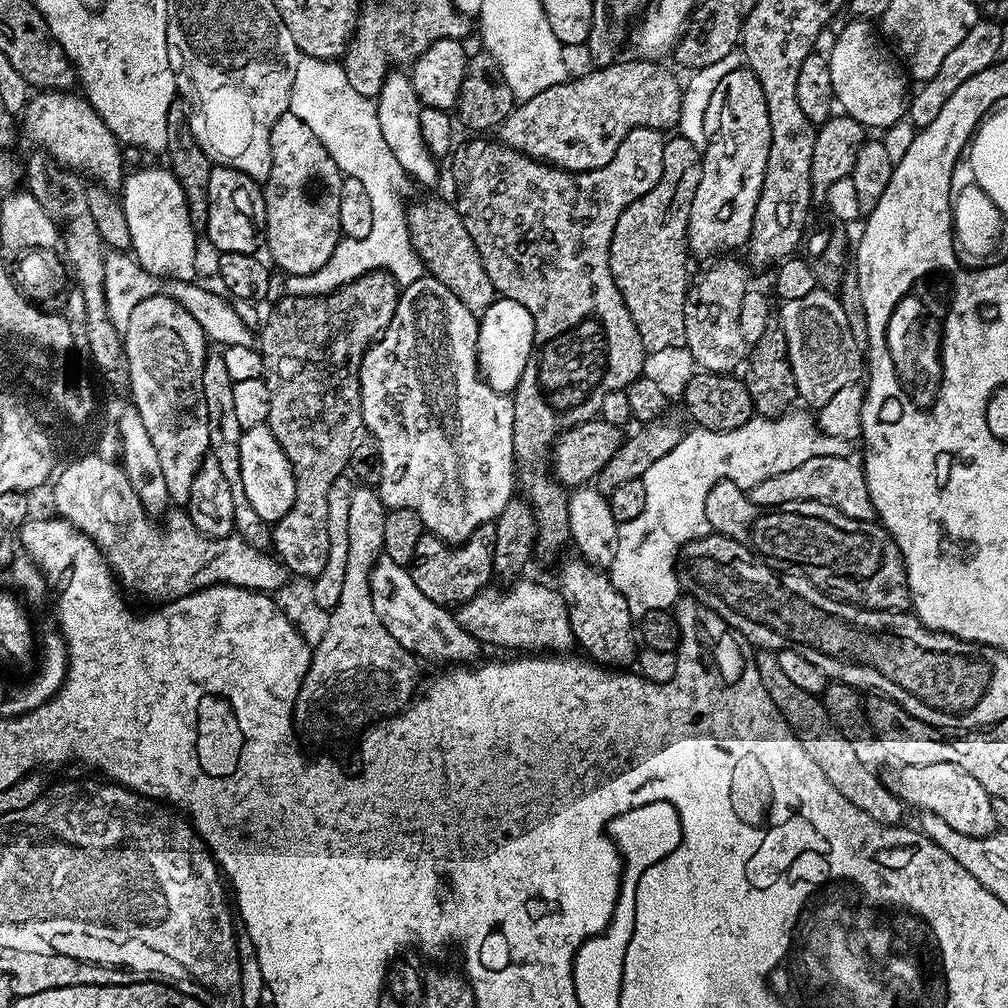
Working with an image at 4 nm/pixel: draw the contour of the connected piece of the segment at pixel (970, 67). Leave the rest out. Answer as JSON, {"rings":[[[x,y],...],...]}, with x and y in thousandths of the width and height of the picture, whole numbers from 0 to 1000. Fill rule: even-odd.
{"rings":[[[984,18],[982,20],[969,19],[962,34],[958,34],[958,38],[954,38],[954,42],[950,42],[950,46],[946,46],[946,50],[942,50],[942,55],[935,61],[935,65],[931,65],[931,71],[922,79],[916,80],[910,86],[913,87],[910,91],[908,88],[904,92],[899,115],[910,129],[923,125],[923,121],[927,121],[927,117],[931,117],[931,112],[935,110],[935,105],[938,105],[942,93],[946,93],[946,89],[950,89],[950,85],[954,85],[954,81],[966,77],[966,73],[984,66],[989,60],[993,59],[992,47],[996,44],[996,32],[991,26],[993,27]]]}

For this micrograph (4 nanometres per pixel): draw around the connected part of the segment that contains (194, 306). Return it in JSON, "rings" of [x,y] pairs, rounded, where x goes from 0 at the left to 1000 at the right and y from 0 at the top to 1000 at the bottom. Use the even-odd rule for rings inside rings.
{"rings":[[[108,249],[103,255],[104,258],[104,298],[108,308],[108,315],[112,319],[112,323],[118,327],[126,325],[129,319],[129,312],[133,312],[133,304],[137,304],[137,300],[141,300],[145,296],[153,296],[154,294],[167,294],[169,297],[177,300],[185,307],[193,317],[197,319],[202,327],[203,334],[207,338],[213,339],[215,342],[225,343],[228,341],[250,341],[252,337],[251,326],[236,312],[234,302],[229,297],[212,292],[201,281],[188,280],[186,278],[165,278],[161,274],[154,274],[145,269],[127,250]]]}

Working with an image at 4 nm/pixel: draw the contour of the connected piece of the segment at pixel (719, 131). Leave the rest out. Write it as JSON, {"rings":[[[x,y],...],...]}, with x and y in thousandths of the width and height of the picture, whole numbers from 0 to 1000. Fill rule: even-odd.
{"rings":[[[737,65],[720,73],[708,88],[708,93],[704,96],[704,103],[700,106],[699,115],[700,144],[696,148],[698,164],[696,165],[696,181],[692,181],[692,188],[688,188],[688,200],[685,204],[683,213],[683,249],[688,255],[702,254],[710,256],[715,252],[726,252],[729,246],[737,247],[741,243],[746,231],[746,221],[748,220],[748,208],[752,204],[752,196],[756,192],[756,181],[760,173],[760,161],[764,157],[764,113],[760,109],[760,93],[756,93],[756,85],[752,77],[746,72],[745,67]]]}

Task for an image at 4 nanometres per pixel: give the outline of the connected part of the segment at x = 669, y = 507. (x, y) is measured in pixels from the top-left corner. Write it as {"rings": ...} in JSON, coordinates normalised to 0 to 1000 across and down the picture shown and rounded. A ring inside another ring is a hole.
{"rings":[[[679,433],[636,473],[641,483],[640,505],[623,521],[614,521],[612,547],[603,564],[606,579],[621,594],[629,613],[670,600],[677,589],[673,575],[674,550],[684,537],[705,531],[698,490],[703,490],[700,478],[704,470],[714,466],[708,450],[710,437],[682,437]]]}

